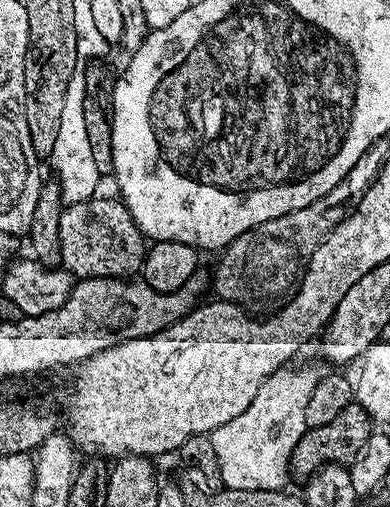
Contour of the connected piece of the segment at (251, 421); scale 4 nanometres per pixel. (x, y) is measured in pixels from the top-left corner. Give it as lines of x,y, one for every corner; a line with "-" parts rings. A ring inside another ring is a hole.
287,366
272,373
260,390
256,390
256,398
252,398
252,406
248,406
244,414
236,414
232,422
224,422
224,426
209,433
216,458
220,458
225,487
232,490
283,490
287,487
290,456
307,430
306,400
323,378
323,373
314,368
294,367

